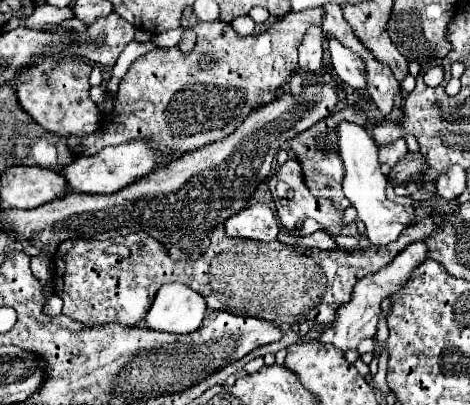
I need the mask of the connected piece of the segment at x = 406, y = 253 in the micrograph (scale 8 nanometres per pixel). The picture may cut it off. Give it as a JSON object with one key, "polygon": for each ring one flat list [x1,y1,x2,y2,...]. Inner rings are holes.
{"polygon":[[414,241,408,247,404,247,386,267,382,267,380,273,374,273,374,275,368,275,368,277,360,279,356,283,356,287,354,287,352,301,346,303,346,305,342,305,338,309,336,321,322,331,322,335,318,337,318,341,332,343,338,349,348,351,348,349,356,349,362,339,374,337,376,335,376,325,378,325,378,315,380,315,380,303,382,303,382,299,386,299,390,293,394,293,396,289,400,289,400,285,408,279,408,273,412,273,412,269,416,265,420,265,424,259,426,259,426,245,422,241]]}

